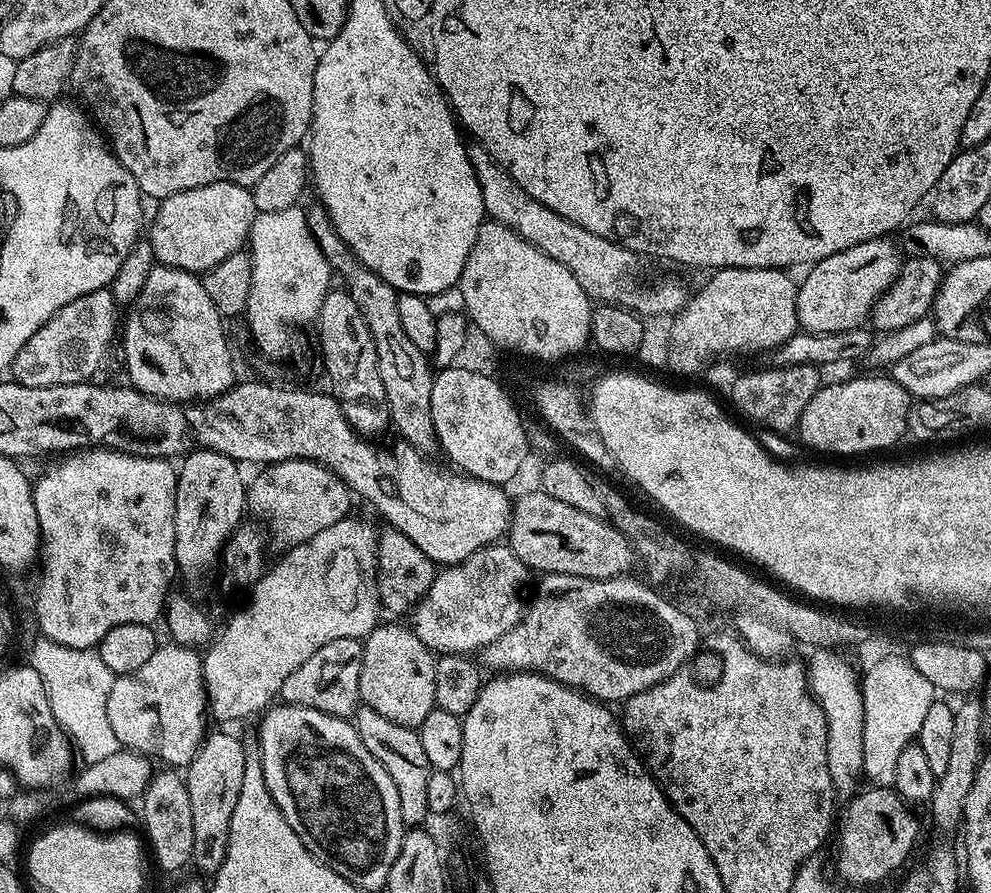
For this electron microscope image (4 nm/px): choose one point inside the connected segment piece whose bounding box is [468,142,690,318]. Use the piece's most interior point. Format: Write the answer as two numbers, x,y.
609,273

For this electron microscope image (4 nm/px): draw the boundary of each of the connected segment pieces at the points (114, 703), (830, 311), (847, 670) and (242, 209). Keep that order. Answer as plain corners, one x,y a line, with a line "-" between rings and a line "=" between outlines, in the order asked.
175,642
167,643
156,647
154,654
150,654
150,659
139,670
113,679
110,698
106,700
106,714
110,717
110,726
114,729
121,749
139,752
149,758
161,756
168,763
165,765
180,770
192,763
206,735
204,666
201,653
195,647
=
892,238
867,240
838,254
830,254
830,258
822,258
811,265
809,272
812,273
804,281
799,281
796,290
796,313
800,328
805,332
837,332
861,327
871,317
872,307
878,302
881,294
900,277
901,267
902,252
897,241
895,244
=
816,650
806,660
808,686
820,709
824,711
828,737
826,758
830,766
830,778
837,793
852,794
857,791
856,779
863,773
863,694
858,672
846,664
835,651
=
214,182
190,190
182,190
170,198
159,201
156,217
152,220
152,229
147,229
146,238
152,243
152,252
163,267
177,268
187,272
203,274
209,272
218,262
230,258
230,254
241,251
252,235
252,223
257,211
251,191
243,184

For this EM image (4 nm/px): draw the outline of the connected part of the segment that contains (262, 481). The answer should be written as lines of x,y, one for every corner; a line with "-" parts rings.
283,460
277,464
269,464
263,470
257,471
253,480
247,485
248,502
247,511
264,520
272,520
272,536
283,546
301,544
318,530
326,530
326,526
334,526
334,522
345,519
352,508
353,493
338,479
335,472
313,460

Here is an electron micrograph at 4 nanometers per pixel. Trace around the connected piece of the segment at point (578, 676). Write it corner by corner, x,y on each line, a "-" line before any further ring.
541,575
536,597
527,601
519,622
506,630
502,638
482,649
483,667
493,668
491,671
496,674
538,672
601,702
623,702
634,694
642,694
642,690
650,690
650,686
670,678
670,674
696,655
702,644
702,635
696,629
697,621
676,607
667,596
661,596
643,579
632,579
631,575
615,576
609,580

